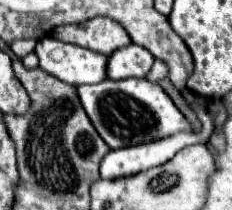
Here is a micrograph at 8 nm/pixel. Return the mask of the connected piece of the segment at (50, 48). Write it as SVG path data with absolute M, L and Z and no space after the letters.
M48 37L37 42L36 55L46 73L74 87L106 79L108 57L102 53Z

